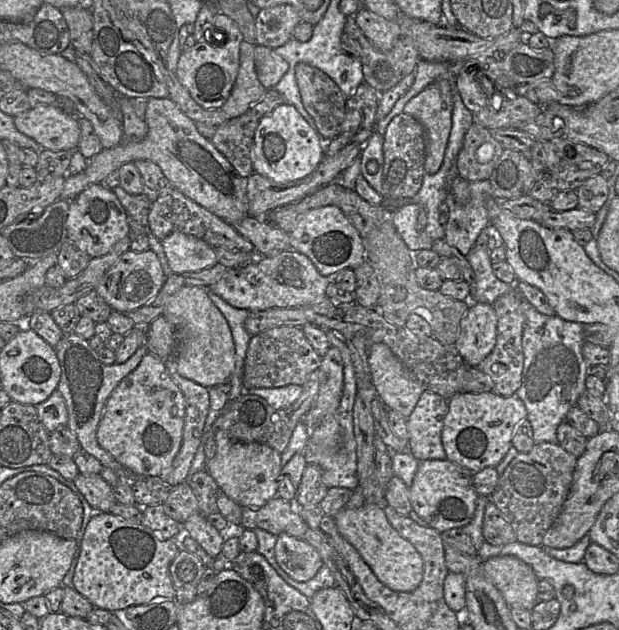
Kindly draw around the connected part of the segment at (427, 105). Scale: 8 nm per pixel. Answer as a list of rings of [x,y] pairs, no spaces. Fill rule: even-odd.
[[[451,80],[431,83],[405,105],[403,112],[414,117],[426,131],[425,173],[435,174],[439,171],[452,127],[453,95]]]

